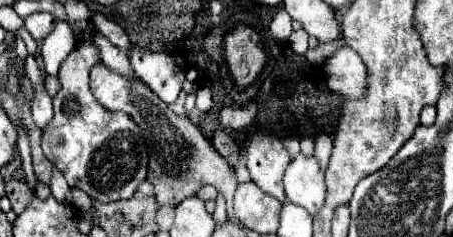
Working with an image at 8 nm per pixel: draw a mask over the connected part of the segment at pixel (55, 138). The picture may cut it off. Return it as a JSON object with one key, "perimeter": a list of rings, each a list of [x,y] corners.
{"perimeter":[[[79,42],[61,64],[61,90],[53,98],[53,118],[43,130],[41,148],[63,172],[71,188],[87,192],[91,200],[115,202],[131,198],[147,176],[147,146],[139,126],[127,114],[107,112],[89,90],[89,68],[101,60],[97,46]]]}

